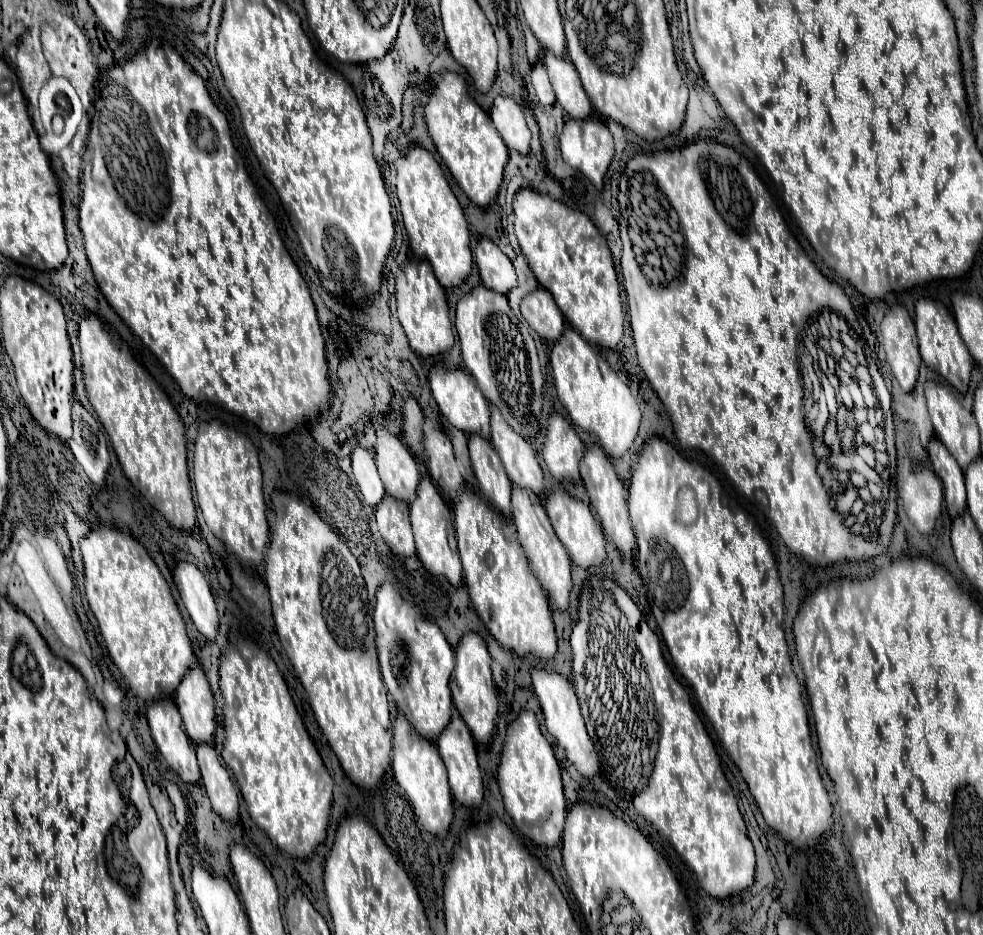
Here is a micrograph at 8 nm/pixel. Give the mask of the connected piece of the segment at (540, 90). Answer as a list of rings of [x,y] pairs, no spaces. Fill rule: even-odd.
[[[535,62],[533,64],[531,80],[533,80],[533,86],[535,86],[539,102],[545,104],[545,106],[551,106],[555,102],[555,92],[551,88],[551,82],[549,82],[549,76],[547,76],[547,70],[545,70],[543,62]]]

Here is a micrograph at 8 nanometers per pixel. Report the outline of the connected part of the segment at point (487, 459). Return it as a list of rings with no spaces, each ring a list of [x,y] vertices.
[[[471,434],[469,436],[469,456],[471,456],[471,466],[473,466],[475,478],[479,482],[481,494],[493,504],[493,508],[497,512],[501,512],[505,518],[509,518],[511,516],[511,482],[503,470],[499,454],[495,452],[495,448],[491,446],[489,440],[483,440],[479,434]]]

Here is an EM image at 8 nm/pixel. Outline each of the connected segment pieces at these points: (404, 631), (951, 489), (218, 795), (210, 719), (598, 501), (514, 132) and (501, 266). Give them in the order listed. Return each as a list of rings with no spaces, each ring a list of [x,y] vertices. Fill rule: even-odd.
[[[385,582],[377,596],[373,608],[375,624],[375,644],[379,654],[379,666],[383,682],[393,698],[397,710],[411,722],[415,732],[429,742],[445,730],[453,714],[449,678],[455,666],[455,652],[445,640],[441,628],[425,620],[415,606],[405,602],[401,594]]]
[[[931,438],[929,442],[929,458],[933,464],[935,474],[943,482],[943,498],[951,518],[957,518],[965,512],[965,478],[961,468],[957,466],[955,458],[947,454],[947,448],[937,440]]]
[[[199,744],[197,760],[201,766],[201,786],[205,788],[211,800],[211,808],[221,816],[223,822],[237,824],[239,822],[239,796],[227,770],[221,766],[215,748],[209,744]]]
[[[197,666],[189,670],[183,678],[183,682],[177,688],[175,704],[179,708],[179,714],[183,718],[183,726],[187,736],[199,744],[199,742],[213,742],[215,734],[215,700],[213,692],[209,688],[209,682],[203,674],[203,670]]]
[[[593,444],[591,448],[585,450],[585,456],[581,460],[581,474],[583,474],[583,484],[585,490],[589,494],[589,500],[593,504],[593,508],[597,510],[597,516],[601,520],[601,526],[605,530],[605,534],[611,538],[611,542],[617,546],[621,560],[629,560],[635,554],[635,534],[633,534],[633,526],[629,522],[629,512],[627,512],[627,490],[621,484],[621,480],[617,478],[611,462],[607,460],[605,452]]]
[[[497,96],[489,116],[509,150],[515,150],[519,154],[529,154],[531,132],[525,124],[525,116],[523,116],[519,104],[513,98]]]
[[[489,238],[479,240],[475,248],[475,262],[479,266],[483,286],[497,290],[499,294],[507,294],[517,286],[517,276],[511,260]]]

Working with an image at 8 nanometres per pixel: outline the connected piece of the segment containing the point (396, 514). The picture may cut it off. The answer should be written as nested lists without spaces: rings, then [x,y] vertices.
[[[391,496],[375,508],[377,528],[395,556],[415,556],[415,540],[409,522],[409,506]]]

